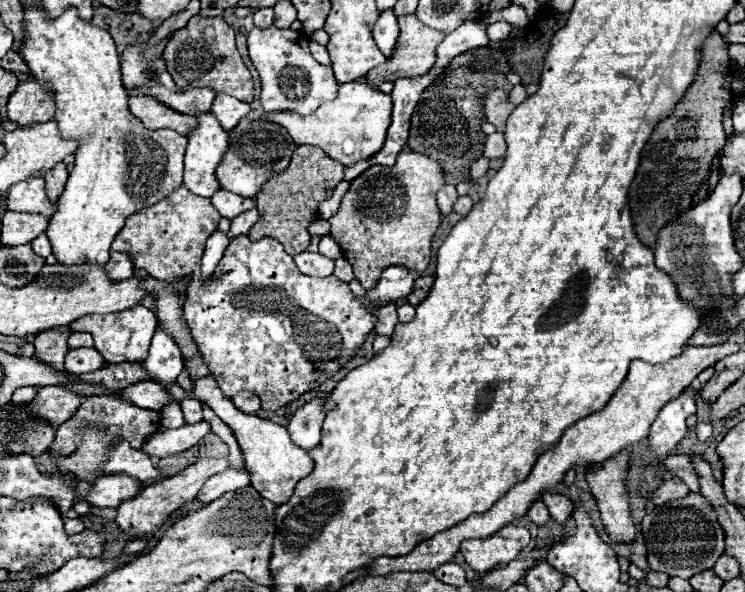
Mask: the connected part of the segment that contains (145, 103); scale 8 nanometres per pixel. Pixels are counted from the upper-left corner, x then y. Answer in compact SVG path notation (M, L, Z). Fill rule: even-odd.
M128 88L128 106L136 118L140 118L146 128L172 128L180 134L186 134L196 120L188 114L174 112L170 106L160 104L154 96L146 94L142 88Z

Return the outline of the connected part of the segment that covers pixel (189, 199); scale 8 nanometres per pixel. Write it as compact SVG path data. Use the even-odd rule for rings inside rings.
M180 186L158 204L132 214L114 238L112 250L134 252L132 258L136 268L148 272L156 280L174 284L180 278L192 276L200 270L204 244L208 236L216 230L220 218L222 216L216 212L216 208L212 208L210 198L200 198L192 194L186 186Z

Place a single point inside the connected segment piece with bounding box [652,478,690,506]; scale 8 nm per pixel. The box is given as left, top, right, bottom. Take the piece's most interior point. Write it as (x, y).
(673, 489)

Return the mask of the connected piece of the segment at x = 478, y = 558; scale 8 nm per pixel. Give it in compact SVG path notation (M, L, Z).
M508 524L504 530L498 530L494 536L484 540L464 540L460 552L468 566L478 572L486 574L496 566L510 564L530 542L530 532L524 526Z

